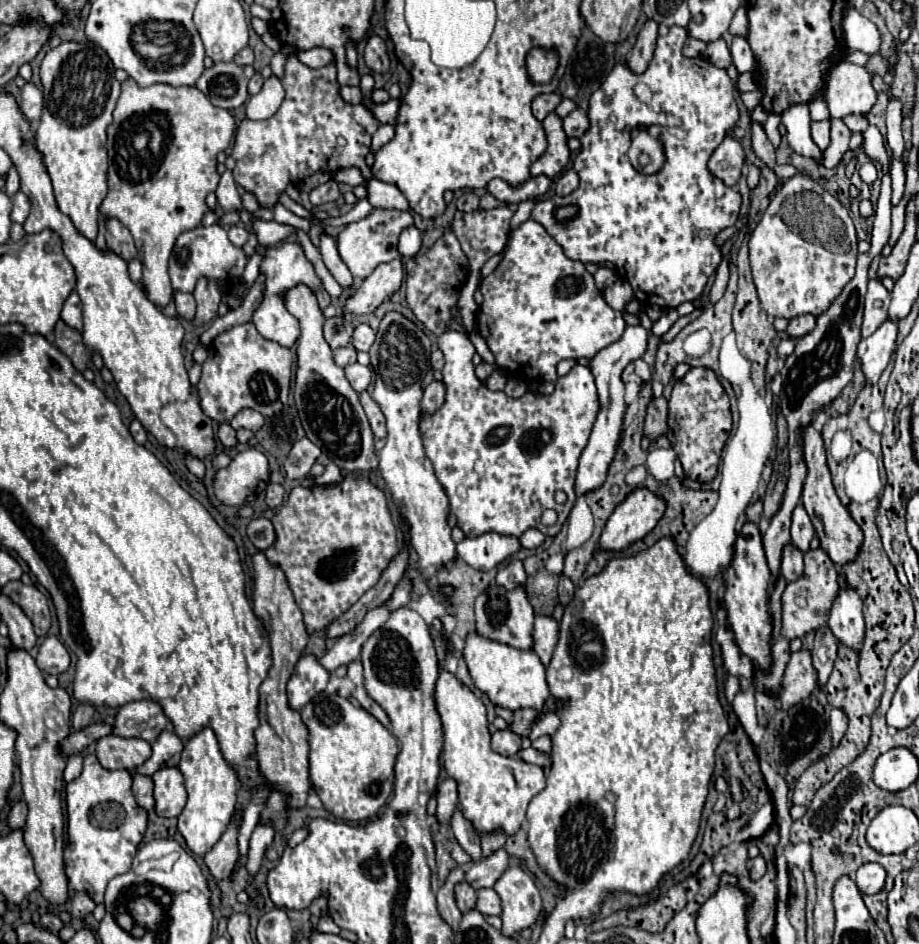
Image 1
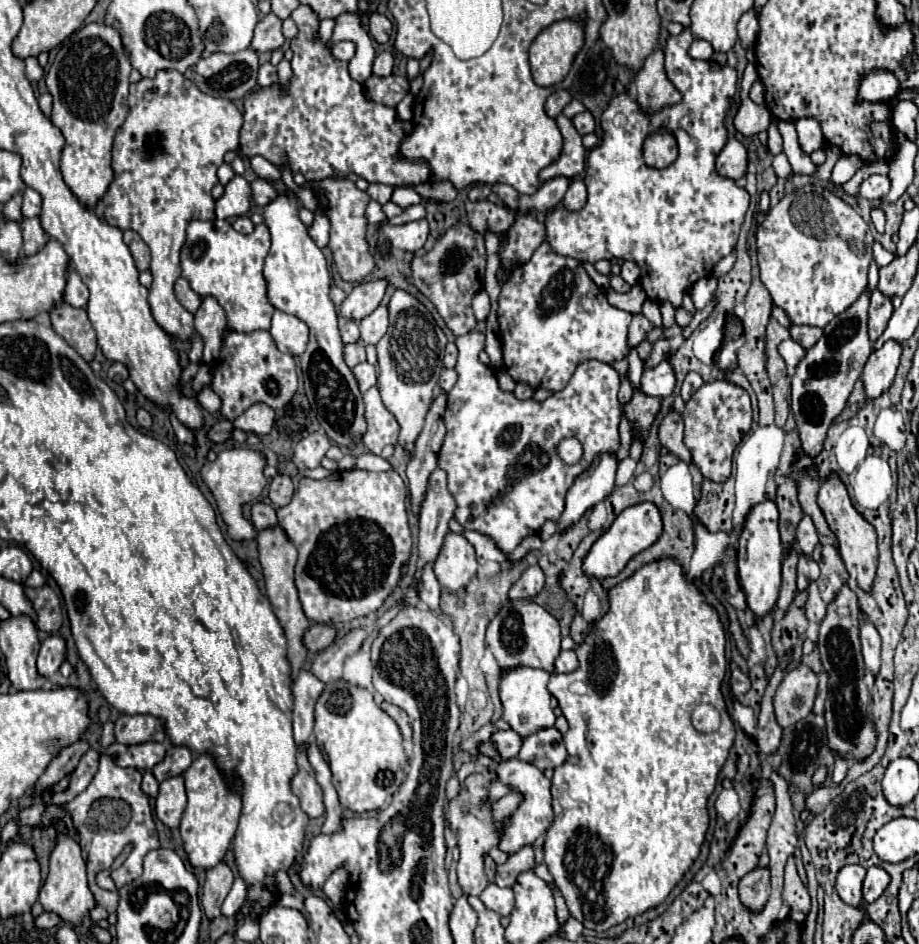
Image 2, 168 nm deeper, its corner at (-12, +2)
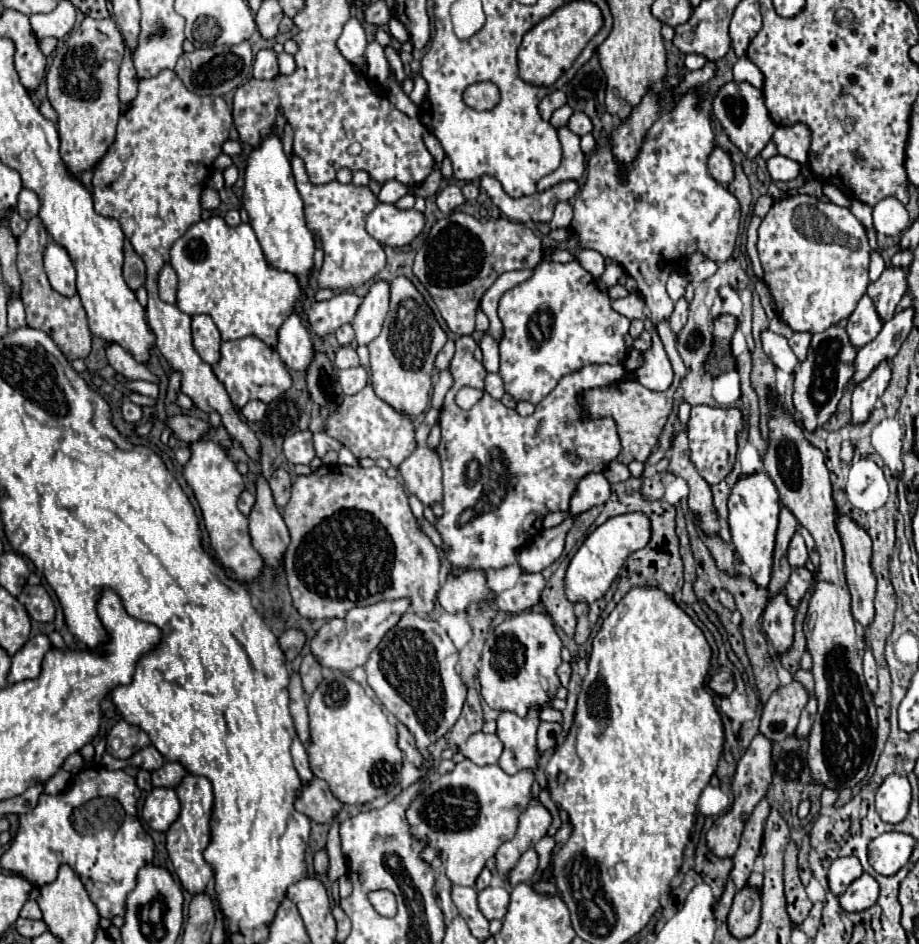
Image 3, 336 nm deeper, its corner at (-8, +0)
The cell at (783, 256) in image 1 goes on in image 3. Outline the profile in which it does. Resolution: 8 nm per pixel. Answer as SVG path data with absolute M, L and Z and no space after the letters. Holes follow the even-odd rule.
M796 195L774 203L758 229L758 255L764 267L764 283L772 293L776 313L792 327L792 331L800 333L822 333L830 325L836 325L852 315L870 283L870 253L872 249L868 245L866 231L850 209L838 207L830 201L824 203L810 195Z

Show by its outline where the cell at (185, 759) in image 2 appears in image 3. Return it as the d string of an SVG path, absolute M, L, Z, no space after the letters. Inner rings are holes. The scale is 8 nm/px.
M166 761L160 769L152 771L152 785L154 787L170 787L176 789L182 781L182 777L186 775L186 769L180 763L172 763Z

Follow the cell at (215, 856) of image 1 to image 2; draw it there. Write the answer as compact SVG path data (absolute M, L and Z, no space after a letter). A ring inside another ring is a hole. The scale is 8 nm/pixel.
M224 861L206 871L202 907L204 907L204 913L210 919L220 915L220 907L222 907L226 895L230 893L232 881L234 881L234 873L232 873L232 869Z

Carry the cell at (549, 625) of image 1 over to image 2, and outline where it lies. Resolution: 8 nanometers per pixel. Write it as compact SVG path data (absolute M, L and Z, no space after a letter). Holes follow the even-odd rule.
M560 651L558 659L554 661L554 671L556 673L570 673L578 667L578 659L574 655L574 651Z

